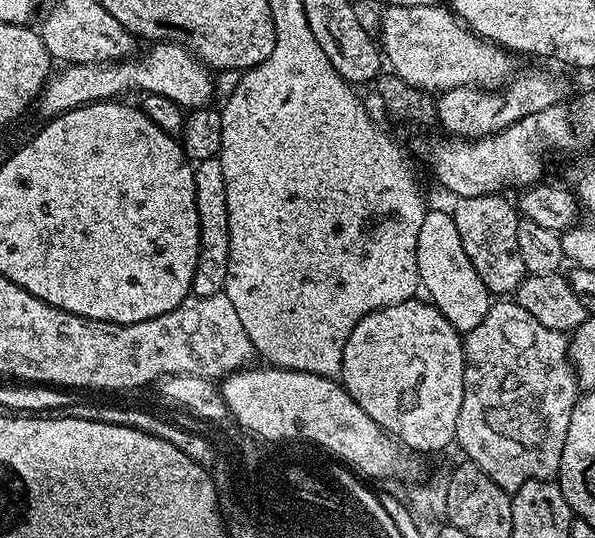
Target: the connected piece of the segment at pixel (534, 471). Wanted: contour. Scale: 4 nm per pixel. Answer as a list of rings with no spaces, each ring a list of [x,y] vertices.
[[[514,299],[496,300],[481,324],[463,337],[463,398],[455,441],[463,448],[464,458],[481,467],[497,487],[514,491],[530,481],[550,481],[558,474],[576,400],[568,334],[545,327]]]

